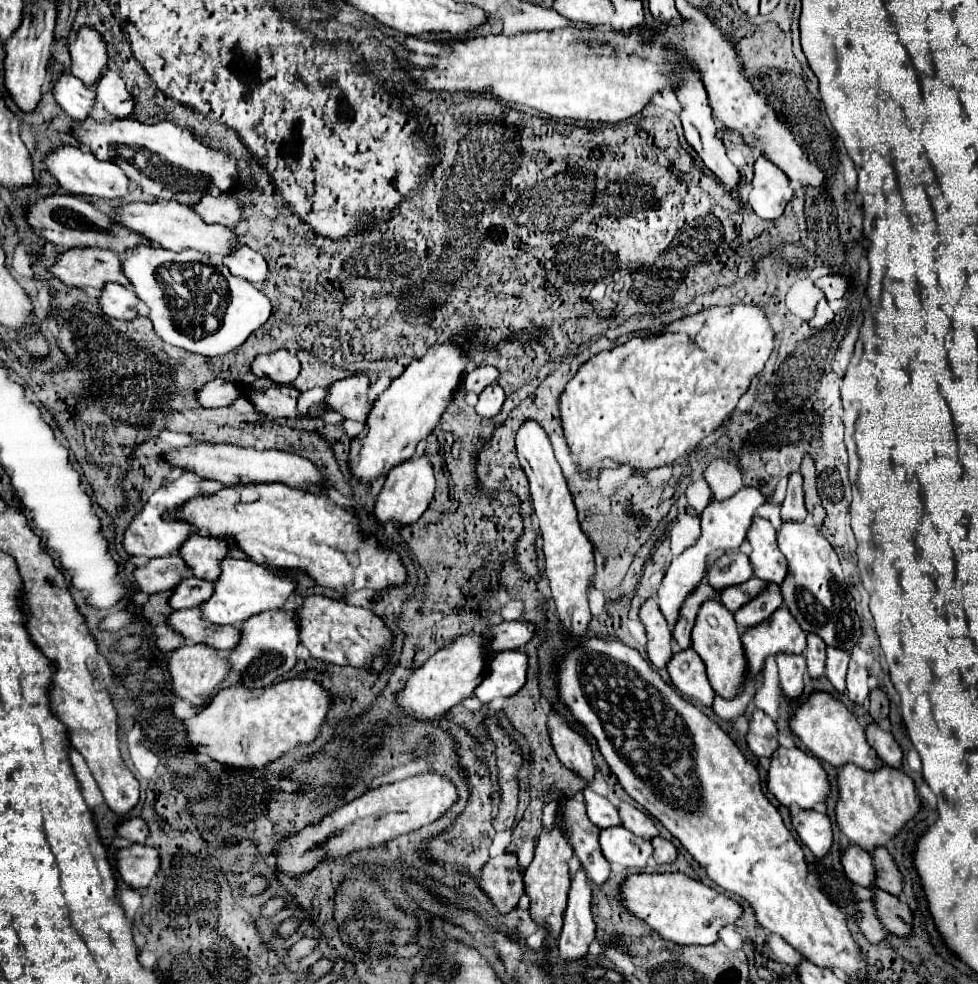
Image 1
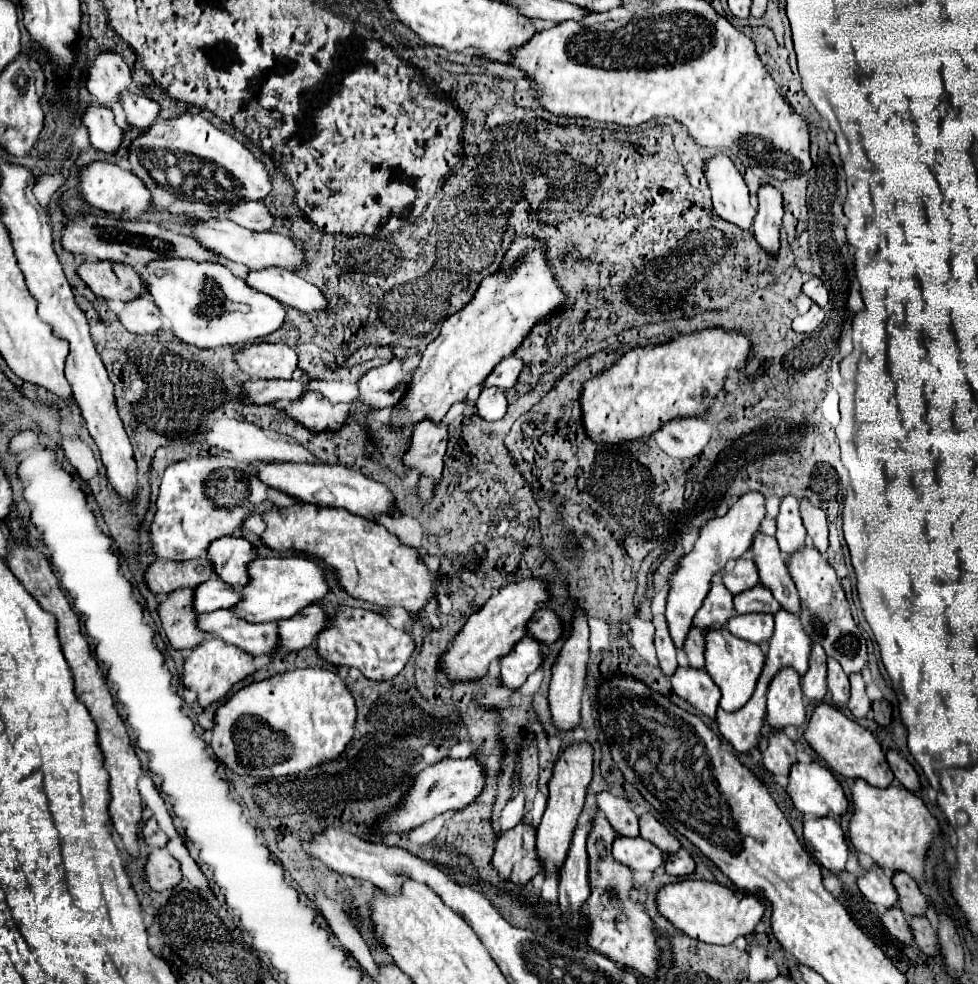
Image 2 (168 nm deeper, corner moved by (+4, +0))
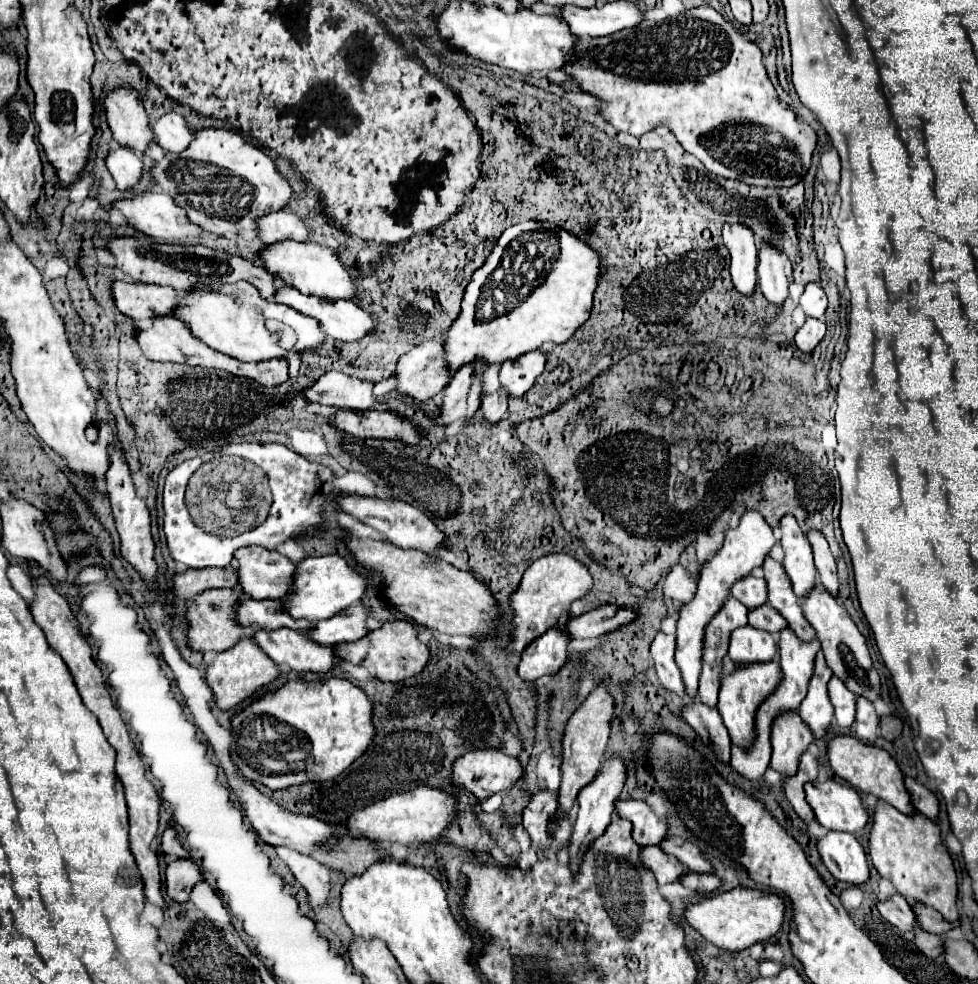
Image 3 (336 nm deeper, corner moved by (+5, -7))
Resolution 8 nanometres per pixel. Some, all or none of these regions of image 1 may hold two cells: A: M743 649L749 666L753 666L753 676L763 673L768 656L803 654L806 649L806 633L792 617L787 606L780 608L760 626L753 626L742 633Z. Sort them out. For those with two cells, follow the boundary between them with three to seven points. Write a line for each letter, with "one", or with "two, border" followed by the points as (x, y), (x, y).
A: one

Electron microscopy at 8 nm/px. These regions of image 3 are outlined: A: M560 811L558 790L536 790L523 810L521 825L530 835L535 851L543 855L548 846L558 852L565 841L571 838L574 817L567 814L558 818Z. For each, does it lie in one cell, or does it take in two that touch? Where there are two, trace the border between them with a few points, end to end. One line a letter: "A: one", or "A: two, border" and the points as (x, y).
A: one

